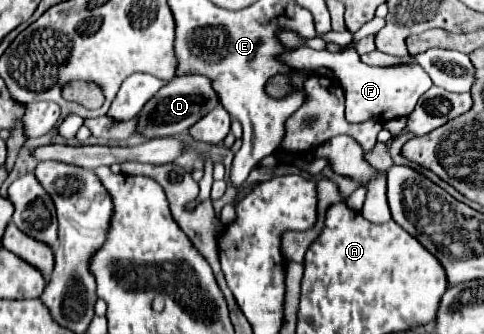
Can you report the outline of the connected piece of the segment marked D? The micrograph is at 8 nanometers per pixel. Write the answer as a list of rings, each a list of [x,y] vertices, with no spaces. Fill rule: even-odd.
[[[191,75],[191,77],[175,77],[169,81],[165,87],[161,87],[141,109],[137,115],[137,127],[135,133],[143,135],[145,139],[155,139],[155,137],[171,137],[187,131],[199,117],[207,115],[211,109],[219,105],[219,99],[215,97],[215,91],[211,89],[211,81],[207,81],[201,75]]]

